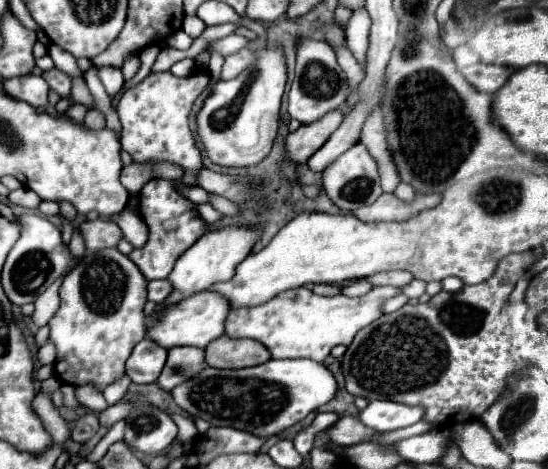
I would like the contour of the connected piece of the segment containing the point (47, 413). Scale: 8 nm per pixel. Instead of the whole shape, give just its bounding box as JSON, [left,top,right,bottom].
[33,392,71,444]

